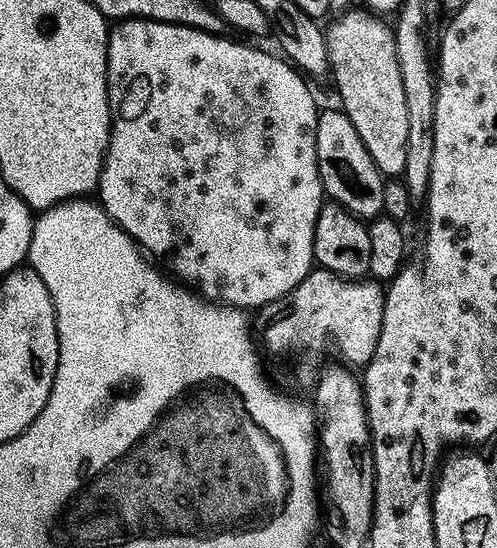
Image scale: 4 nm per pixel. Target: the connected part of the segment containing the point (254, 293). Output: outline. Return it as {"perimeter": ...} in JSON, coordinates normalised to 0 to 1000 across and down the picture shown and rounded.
{"perimeter":[[[258,33],[221,47],[217,175],[225,214],[193,361],[213,381],[213,392],[237,407],[245,422],[270,436],[296,465],[326,464],[328,474],[342,484],[340,498],[368,516],[386,518],[404,542],[481,562],[525,562],[537,551],[551,551],[594,529],[636,478],[630,423],[652,370],[636,292],[636,219],[644,193],[632,188],[632,172],[622,157],[626,151],[573,104],[557,97],[533,99],[511,84],[477,84],[447,68],[416,55],[398,55],[392,47],[316,40],[312,33]]]}

